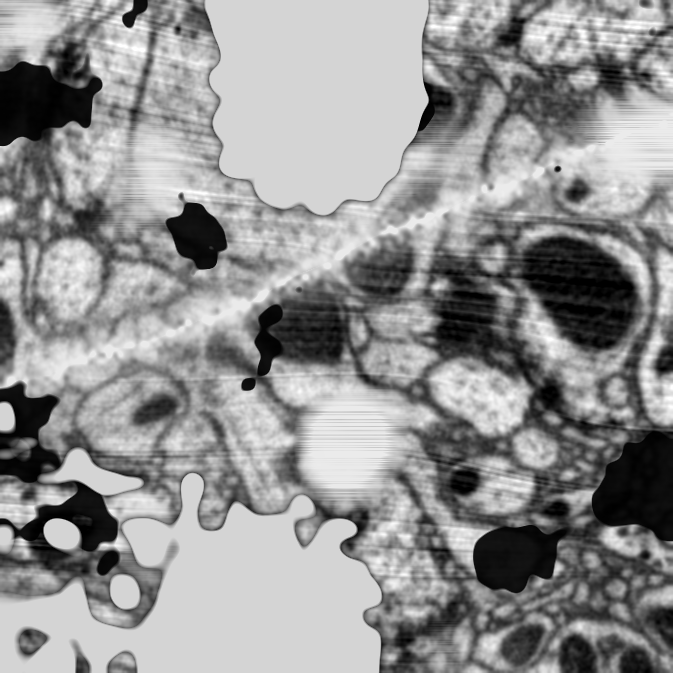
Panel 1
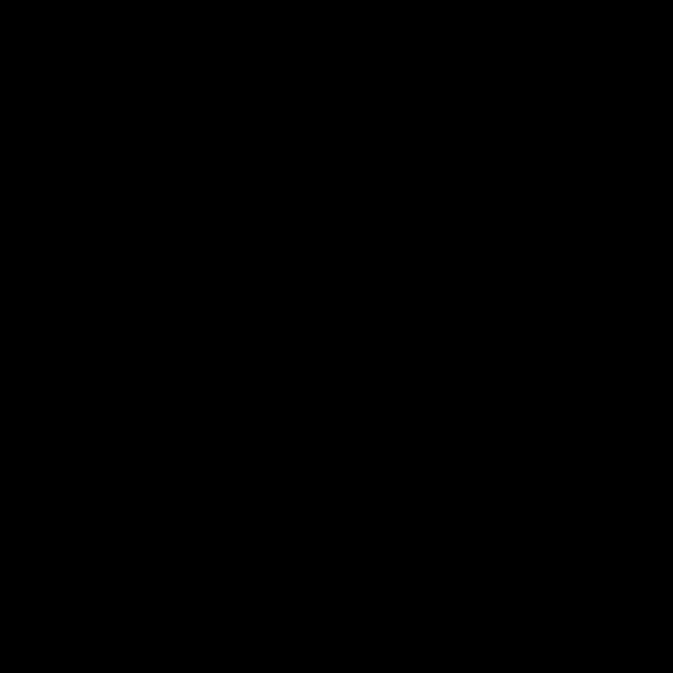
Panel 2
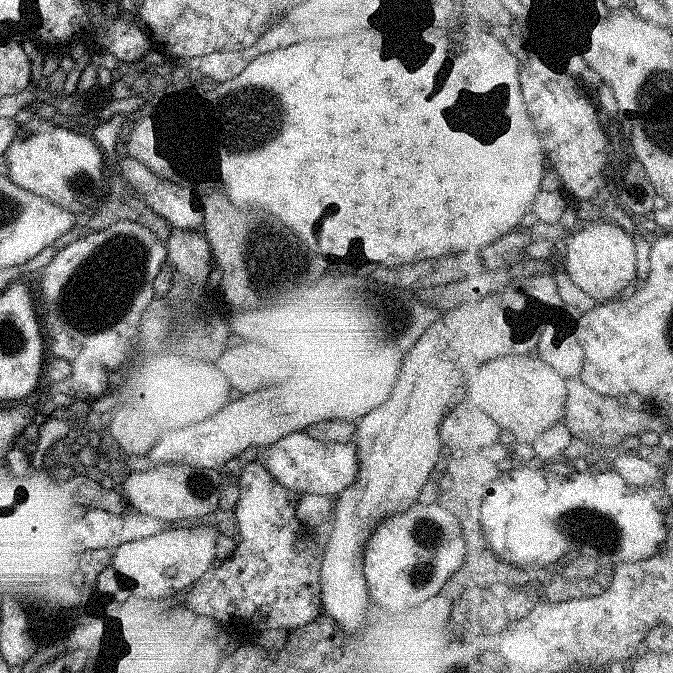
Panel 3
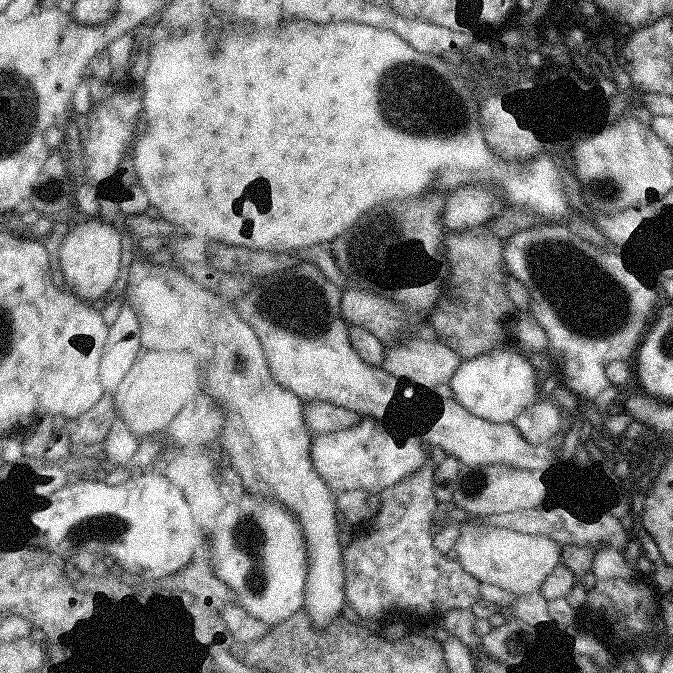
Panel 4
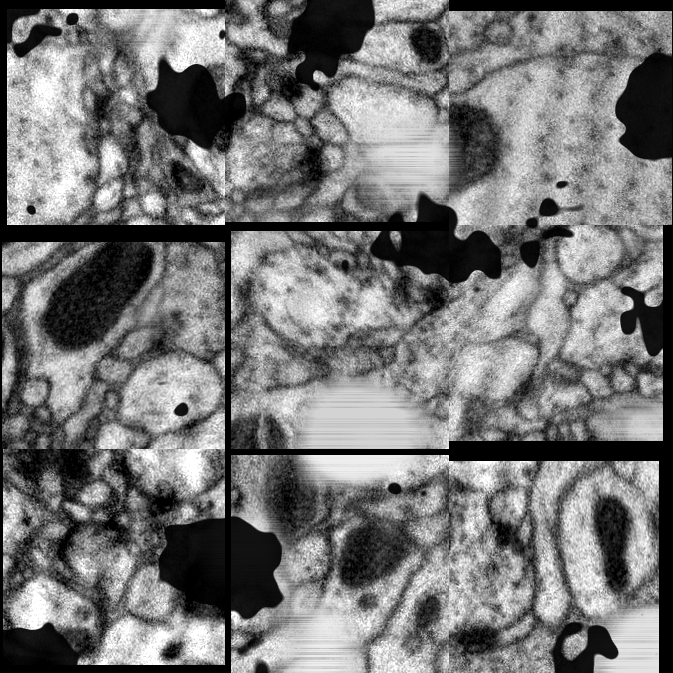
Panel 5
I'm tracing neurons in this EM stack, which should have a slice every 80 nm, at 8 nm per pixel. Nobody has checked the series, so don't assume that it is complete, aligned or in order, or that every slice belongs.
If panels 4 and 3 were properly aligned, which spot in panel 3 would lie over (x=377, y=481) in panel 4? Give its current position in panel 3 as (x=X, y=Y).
(x=294, y=485)

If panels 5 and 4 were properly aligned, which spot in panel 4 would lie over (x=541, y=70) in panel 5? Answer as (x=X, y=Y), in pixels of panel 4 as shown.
(x=341, y=33)

